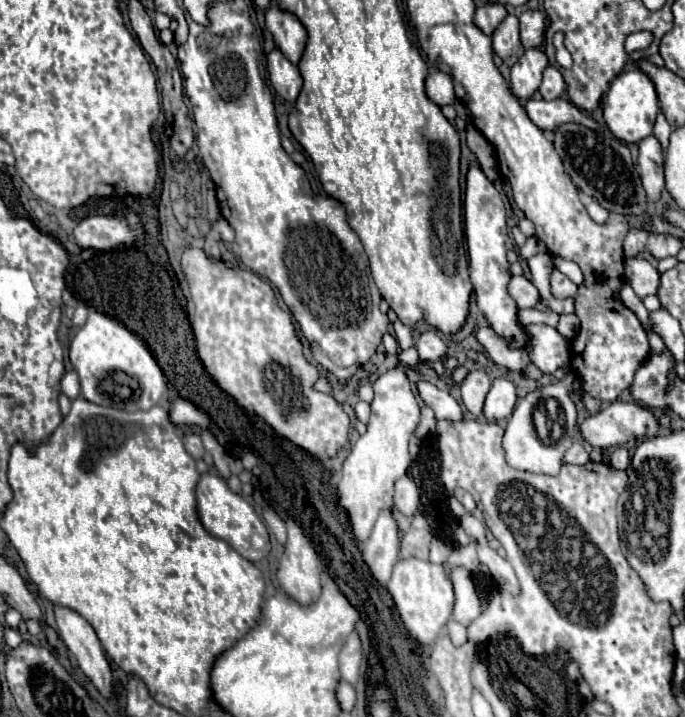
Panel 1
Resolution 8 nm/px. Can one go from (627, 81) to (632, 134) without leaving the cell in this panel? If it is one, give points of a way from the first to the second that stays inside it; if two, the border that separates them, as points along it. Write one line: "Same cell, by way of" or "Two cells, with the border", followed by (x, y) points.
Same cell, by way of (635, 127), (635, 134)

